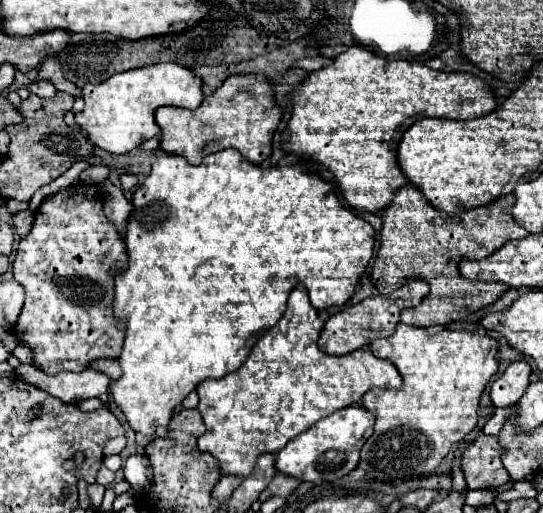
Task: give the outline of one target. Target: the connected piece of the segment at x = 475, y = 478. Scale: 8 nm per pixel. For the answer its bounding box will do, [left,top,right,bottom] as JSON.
[461,435,509,489]

